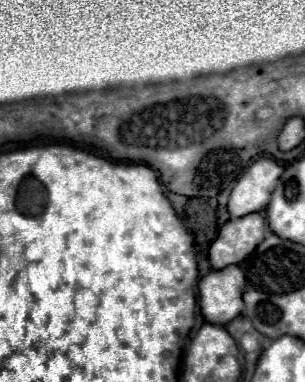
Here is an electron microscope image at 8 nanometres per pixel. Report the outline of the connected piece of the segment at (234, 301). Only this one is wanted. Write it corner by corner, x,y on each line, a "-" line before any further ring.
239,266
211,270
199,282
199,306
209,324
225,326
243,312
245,274

